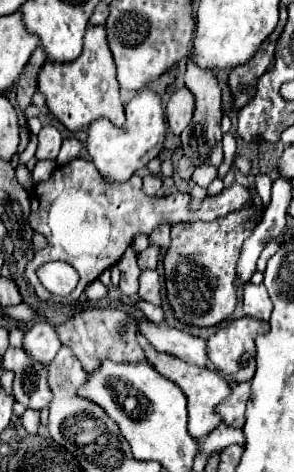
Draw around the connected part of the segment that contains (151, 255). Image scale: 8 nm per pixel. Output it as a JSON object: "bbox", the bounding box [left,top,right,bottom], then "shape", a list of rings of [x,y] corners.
{"bbox":[137,247,159,269],"shape":[[[147,247],[137,255],[137,263],[141,269],[155,269],[159,261],[159,247]]]}

